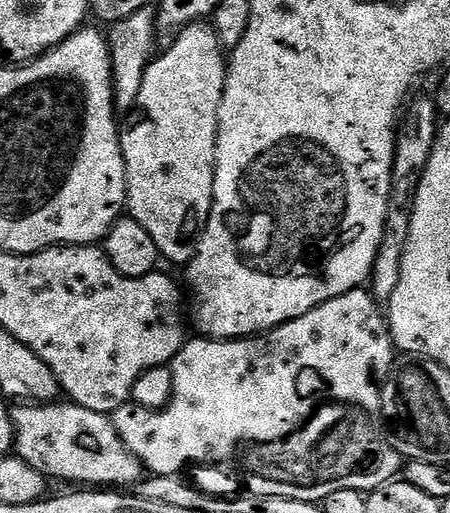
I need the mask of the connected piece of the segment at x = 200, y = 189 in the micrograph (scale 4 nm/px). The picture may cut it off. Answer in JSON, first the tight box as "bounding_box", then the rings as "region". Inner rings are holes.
{"bounding_box":[119,22,228,266],"region":[[[207,22],[189,25],[175,39],[173,46],[160,51],[145,70],[145,82],[141,82],[141,94],[135,103],[137,115],[134,119],[136,118],[136,120],[128,128],[126,125],[119,137],[121,150],[125,158],[125,170],[127,171],[126,211],[129,213],[130,219],[141,222],[141,226],[145,226],[145,230],[149,230],[149,238],[153,238],[153,242],[157,242],[157,250],[160,257],[166,263],[168,260],[169,263],[180,264],[180,266],[190,264],[191,259],[195,257],[195,249],[199,243],[199,238],[207,226],[207,220],[211,217],[213,190],[215,189],[215,143],[217,142],[217,134],[219,133],[219,111],[221,110],[223,91],[225,90],[225,82],[227,81],[227,65],[228,61],[225,59],[225,49],[219,43],[219,36],[215,33],[214,27]]]}

